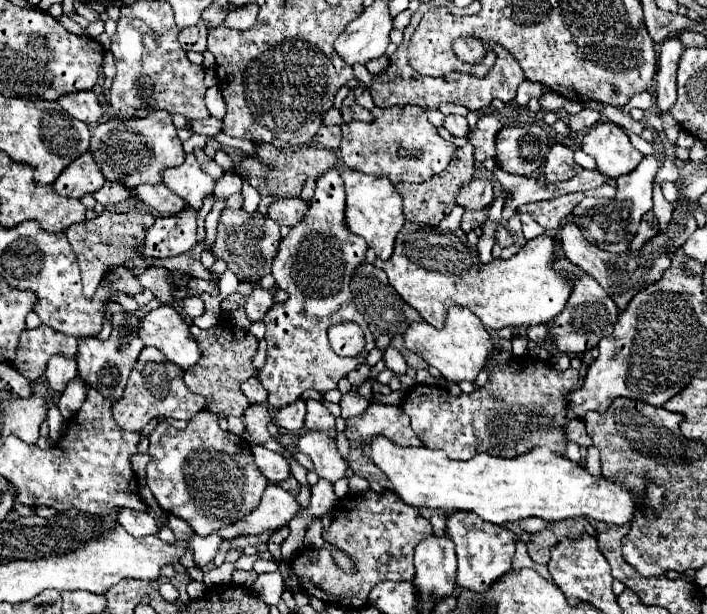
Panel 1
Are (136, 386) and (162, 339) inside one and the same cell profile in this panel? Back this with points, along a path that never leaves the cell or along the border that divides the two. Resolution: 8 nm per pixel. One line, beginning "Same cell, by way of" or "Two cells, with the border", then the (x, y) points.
Two cells, with the border (146, 346), (160, 349), (160, 352), (171, 363), (178, 365), (184, 370)

